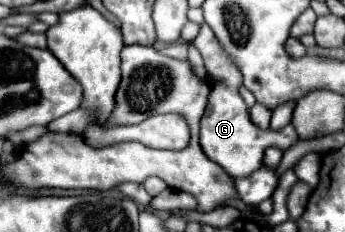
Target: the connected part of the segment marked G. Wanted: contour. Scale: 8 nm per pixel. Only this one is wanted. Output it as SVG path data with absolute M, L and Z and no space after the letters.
M206 23L202 25L200 35L194 39L194 45L200 51L210 77L216 81L216 85L210 91L204 117L200 121L200 145L206 157L218 163L230 177L246 177L254 169L262 167L262 155L266 147L276 146L284 151L298 141L298 135L292 123L280 131L272 131L272 129L262 131L250 121L248 107L238 93L238 87L242 85L242 73L234 65L230 55L222 49L222 45L218 43L218 39L214 37L212 29Z

